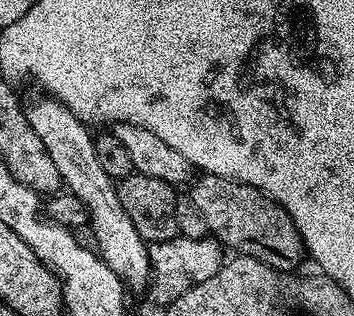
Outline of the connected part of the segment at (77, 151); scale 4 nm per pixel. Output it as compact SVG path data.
M41 95L38 101L25 105L27 123L39 139L43 139L43 147L47 155L51 155L51 163L55 163L58 178L64 188L73 193L89 209L89 225L97 236L96 252L102 261L119 275L119 279L130 290L144 290L151 280L149 268L149 245L135 231L135 223L127 219L127 211L123 211L123 203L119 203L119 195L114 178L103 171L99 157L95 155L95 137L90 126L78 119L63 103L59 103L48 95Z

